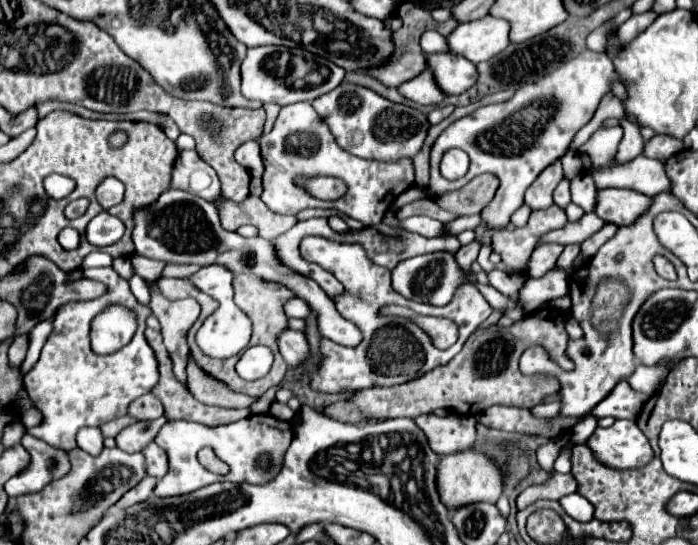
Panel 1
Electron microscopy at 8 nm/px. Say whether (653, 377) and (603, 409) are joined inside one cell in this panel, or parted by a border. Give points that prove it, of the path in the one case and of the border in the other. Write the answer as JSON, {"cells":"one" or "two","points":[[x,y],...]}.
{"cells":"two","points":[[627,380],[628,384],[636,392],[644,393],[649,397]]}

